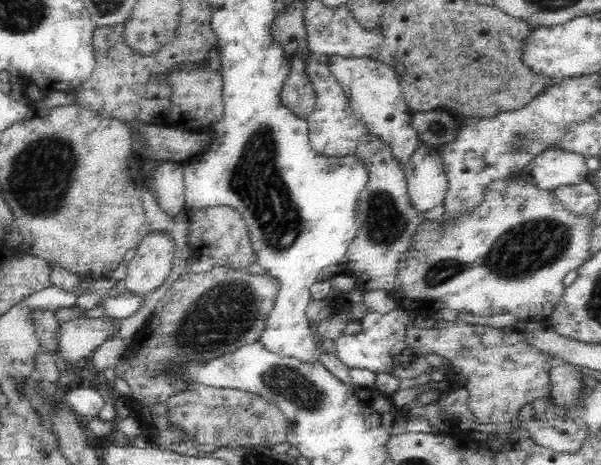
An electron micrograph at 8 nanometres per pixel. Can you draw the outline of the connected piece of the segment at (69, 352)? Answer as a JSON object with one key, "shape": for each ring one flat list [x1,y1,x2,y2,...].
{"shape":[[73,318,60,323,59,362,73,365,119,335,121,319]]}

